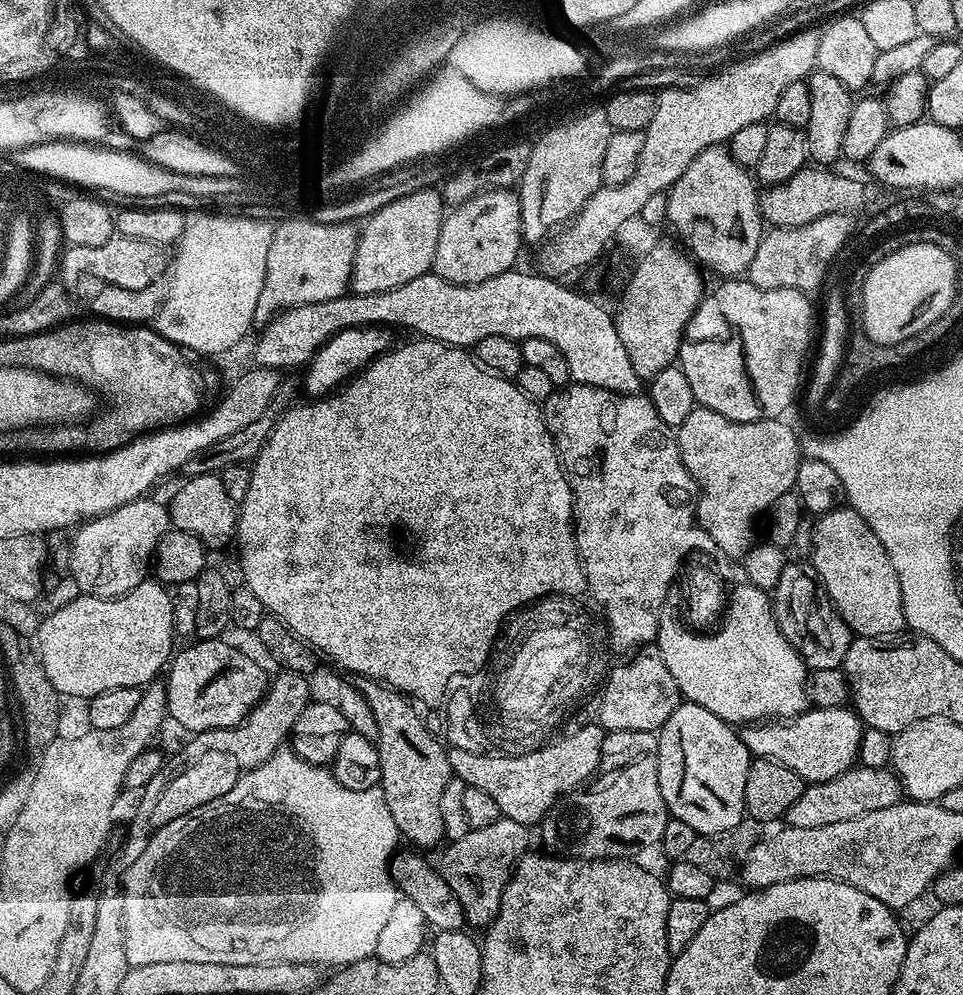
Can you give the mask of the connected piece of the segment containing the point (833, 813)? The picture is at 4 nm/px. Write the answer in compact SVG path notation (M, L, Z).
M853 766L846 774L830 778L830 782L808 784L802 798L790 806L786 817L787 827L813 828L834 826L834 822L850 822L850 818L862 818L870 810L886 810L886 806L901 803L900 777L888 768L862 768Z

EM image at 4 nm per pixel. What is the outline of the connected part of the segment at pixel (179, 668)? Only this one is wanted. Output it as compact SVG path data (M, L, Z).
M217 638L215 640L201 640L197 639L196 644L192 644L189 648L184 648L175 653L173 655L170 663L166 668L166 677L168 676L168 680L166 679L166 687L168 690L168 714L171 720L171 723L181 724L182 727L188 731L188 734L195 734L197 732L205 732L206 730L210 730L211 728L234 728L236 725L240 724L245 718L250 714L250 710L254 707L255 704L260 703L260 699L263 698L264 693L267 692L268 686L270 683L269 673L264 673L264 668L259 664L258 661L255 660L252 656L247 656L244 652L239 652L238 649L235 648L232 644L227 644L224 641L224 638Z

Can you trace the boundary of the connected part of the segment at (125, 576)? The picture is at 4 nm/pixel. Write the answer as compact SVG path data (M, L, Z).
M152 498L131 500L101 516L93 516L91 520L81 523L75 529L76 537L72 540L72 549L68 552L68 568L72 571L72 580L79 591L86 596L101 596L107 600L121 596L134 586L138 586L150 572L150 561L153 559L156 543L170 527L168 510Z

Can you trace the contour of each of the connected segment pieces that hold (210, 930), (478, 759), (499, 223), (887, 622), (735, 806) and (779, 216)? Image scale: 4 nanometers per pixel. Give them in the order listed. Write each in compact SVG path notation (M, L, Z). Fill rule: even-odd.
M281 750L275 752L270 759L262 762L258 767L243 773L239 782L234 786L234 790L230 790L230 794L223 796L219 802L227 806L223 816L202 814L205 836L188 836L185 840L163 840L163 835L157 834L148 843L146 850L142 850L140 857L128 867L128 872L122 881L122 891L124 894L124 937L126 938L126 958L129 965L137 968L138 966L150 966L154 962L222 962L223 964L233 964L234 966L246 966L247 964L273 964L274 962L283 961L307 961L317 966L329 966L328 964L343 966L345 964L353 964L359 960L369 959L378 946L378 934L382 931L382 925L388 921L390 910L394 910L398 899L398 889L390 871L390 861L398 848L398 845L396 845L398 833L394 826L394 818L390 815L390 806L386 806L386 798L379 787L374 787L370 790L346 790L346 786L342 786L337 782L327 767L306 762L291 750Z
M598 726L586 727L573 740L564 740L556 748L524 757L521 760L503 760L490 754L474 754L470 750L448 748L452 775L469 788L486 790L498 802L501 817L529 826L539 825L561 796L587 785L597 775L602 758L602 742L606 732Z
M507 188L480 192L445 215L438 234L438 250L434 250L432 272L451 284L486 282L486 278L517 267L523 239L519 195Z
M851 506L831 508L815 523L810 563L849 630L856 636L870 638L900 635L906 628L902 586L898 586L894 562L890 562L886 546L878 542L878 534L870 530L870 526Z
M681 702L658 733L658 786L662 790L669 817L686 822L690 830L702 836L718 834L722 830L730 830L730 826L738 826L738 822L746 816L746 774L753 759L733 725L718 718L718 714L710 714L710 710L702 706Z
M806 166L798 174L794 174L794 178L781 184L771 185L760 197L760 215L772 228L793 228L806 226L806 222L814 222L818 218L856 214L856 211L868 200L867 186L852 176L843 176L840 172L832 171L836 170L829 170L824 166Z

